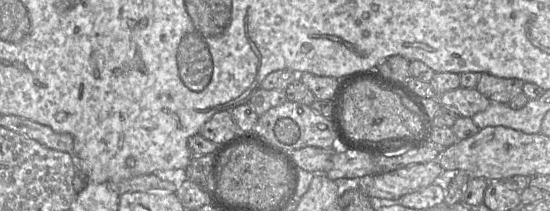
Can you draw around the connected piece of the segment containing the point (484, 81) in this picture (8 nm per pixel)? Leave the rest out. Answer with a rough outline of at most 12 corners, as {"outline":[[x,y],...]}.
{"outline":[[481,73],[476,89],[492,102],[509,103],[524,81]]}

